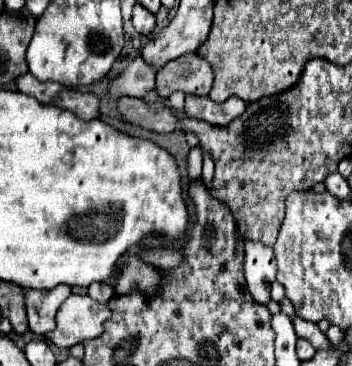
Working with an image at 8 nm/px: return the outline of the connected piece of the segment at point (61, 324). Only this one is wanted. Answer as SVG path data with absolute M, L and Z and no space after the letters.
M70 295L62 307L58 309L58 315L56 315L56 329L46 333L46 337L56 343L58 347L72 347L80 341L86 341L86 339L94 339L98 335L102 335L102 323L110 319L110 301L108 303L98 303L96 299L92 299L90 295Z

